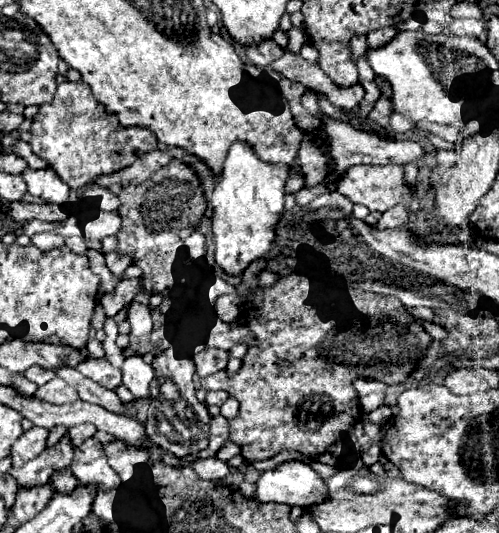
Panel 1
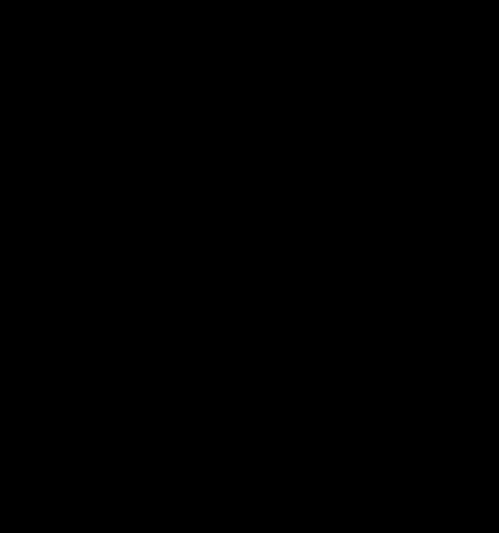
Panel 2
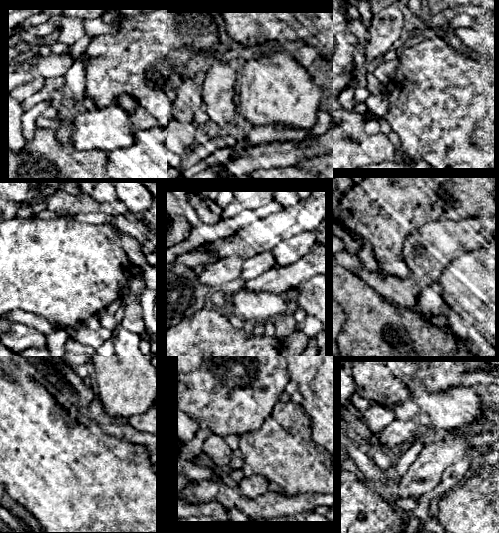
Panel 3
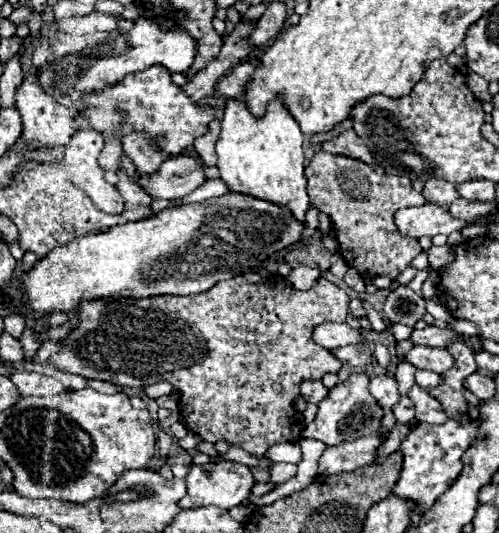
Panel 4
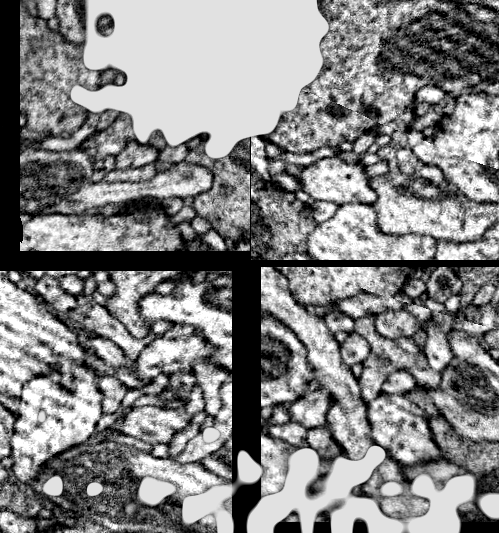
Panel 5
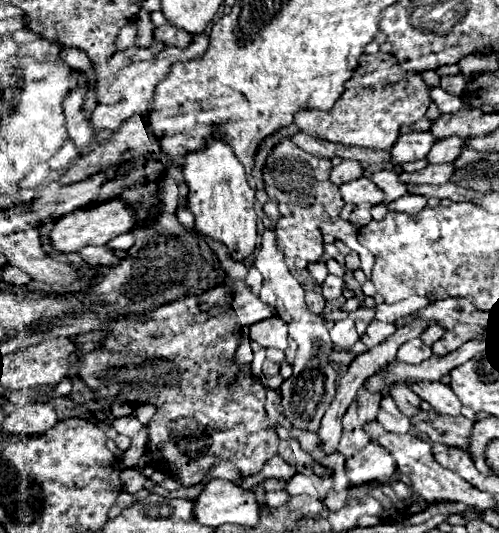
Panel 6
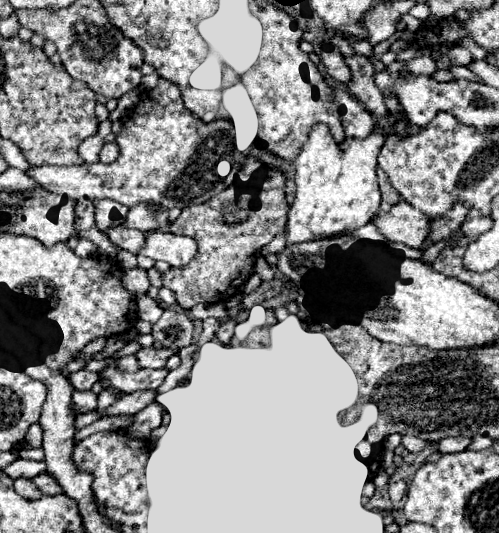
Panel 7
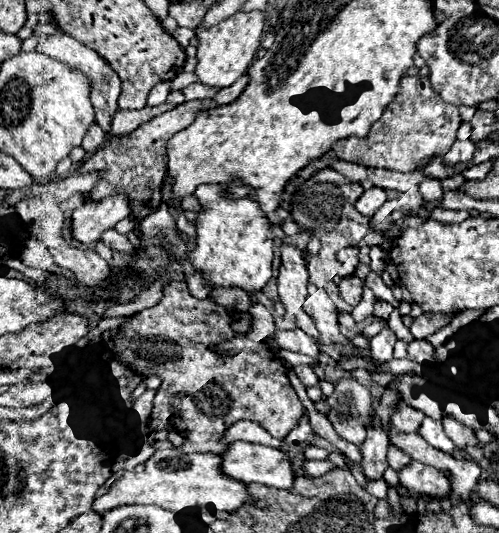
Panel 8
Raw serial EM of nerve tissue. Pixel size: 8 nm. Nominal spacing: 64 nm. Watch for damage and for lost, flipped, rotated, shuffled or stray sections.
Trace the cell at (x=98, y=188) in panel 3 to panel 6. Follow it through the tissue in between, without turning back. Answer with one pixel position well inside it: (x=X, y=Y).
(x=363, y=191)

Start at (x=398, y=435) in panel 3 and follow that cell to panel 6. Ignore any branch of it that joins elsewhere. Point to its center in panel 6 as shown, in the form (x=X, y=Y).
(x=97, y=257)

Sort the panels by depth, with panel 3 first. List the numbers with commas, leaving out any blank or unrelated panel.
3, 8, 6, 1, 5, 4, 7

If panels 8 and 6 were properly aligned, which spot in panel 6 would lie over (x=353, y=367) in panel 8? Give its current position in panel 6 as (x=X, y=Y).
(x=317, y=349)

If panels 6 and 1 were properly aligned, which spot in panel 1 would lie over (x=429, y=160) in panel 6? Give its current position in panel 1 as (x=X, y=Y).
(x=26, y=195)

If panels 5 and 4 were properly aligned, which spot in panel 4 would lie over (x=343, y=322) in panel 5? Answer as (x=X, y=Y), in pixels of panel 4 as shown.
(x=488, y=361)

